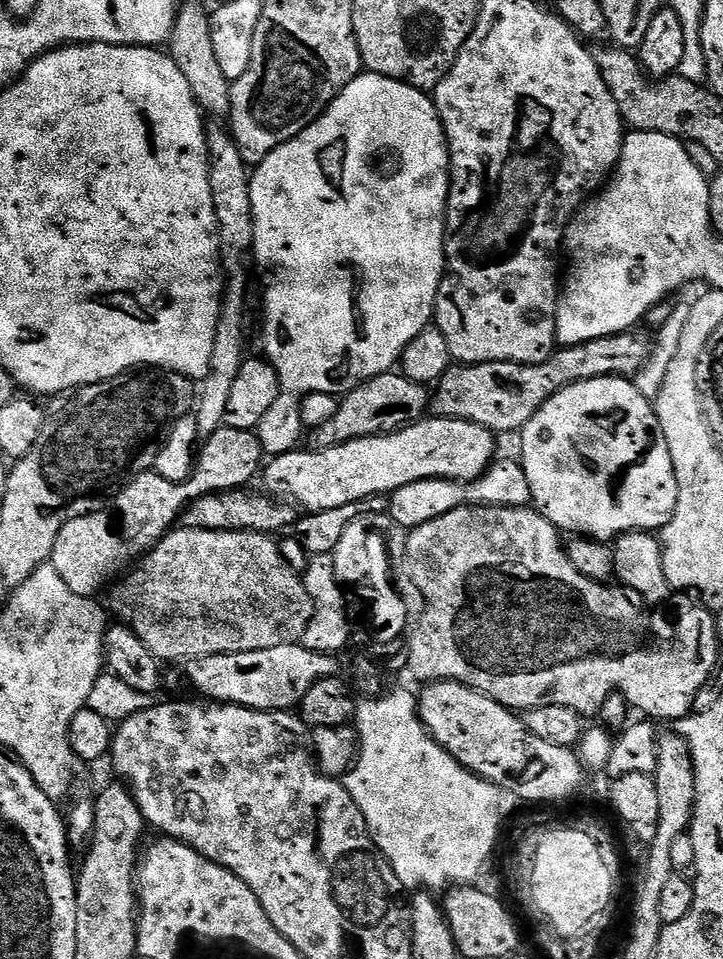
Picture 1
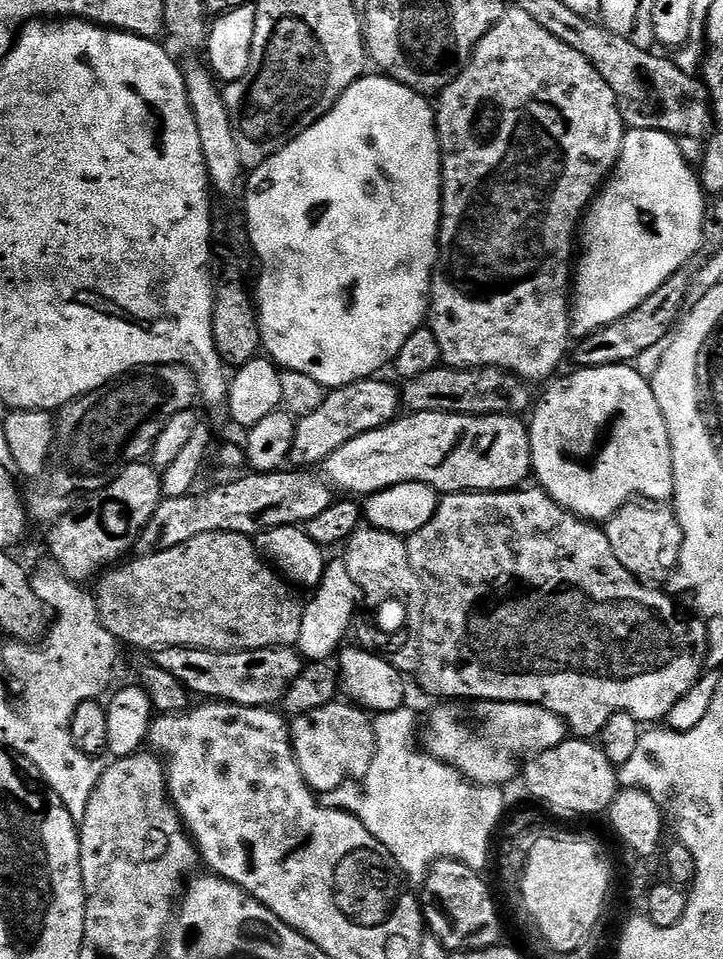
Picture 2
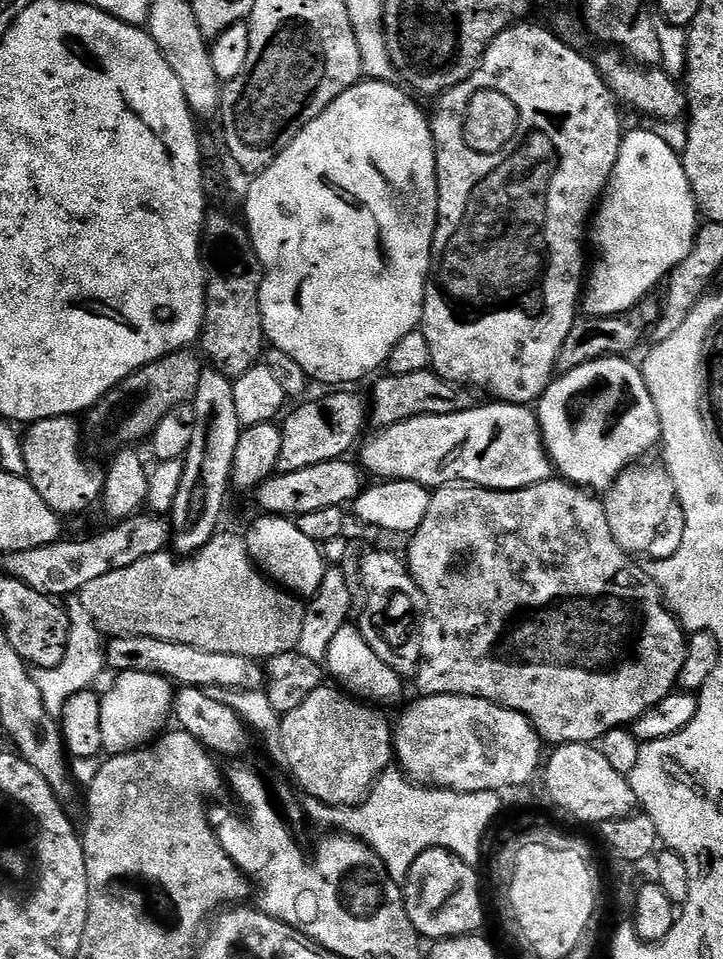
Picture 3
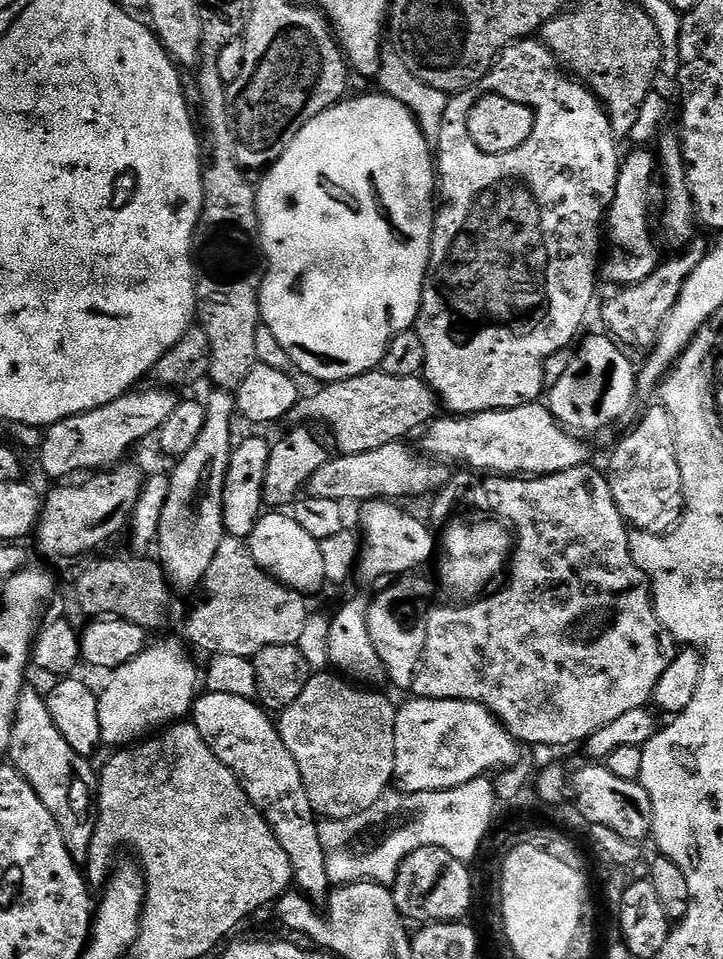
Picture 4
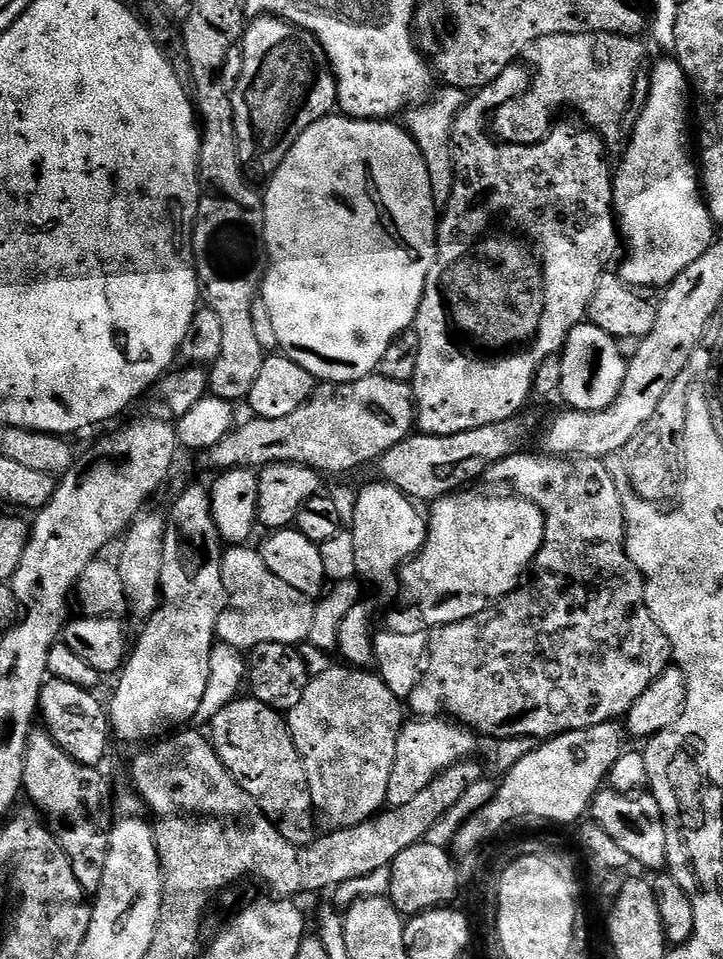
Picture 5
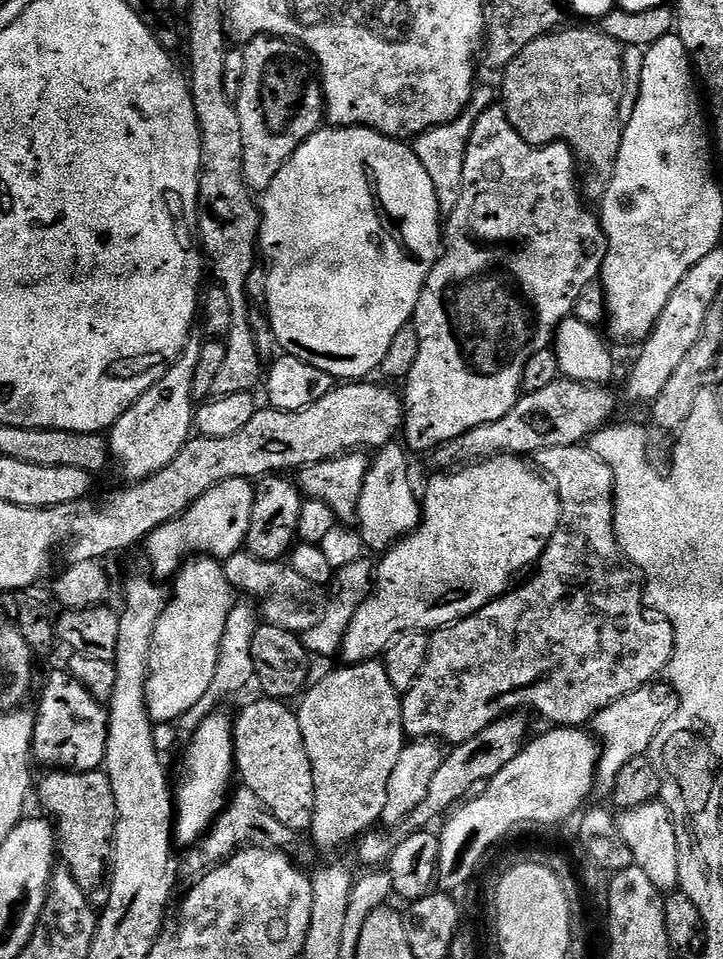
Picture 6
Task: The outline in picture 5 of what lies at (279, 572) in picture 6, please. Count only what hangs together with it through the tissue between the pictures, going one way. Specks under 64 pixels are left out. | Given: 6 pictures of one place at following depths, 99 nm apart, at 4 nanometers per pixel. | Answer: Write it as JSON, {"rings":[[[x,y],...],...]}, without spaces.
{"rings":[[[232,546],[223,553],[222,582],[226,607],[216,623],[216,634],[223,643],[251,650],[266,642],[299,646],[307,641],[314,627],[316,600],[282,582],[255,547]]]}

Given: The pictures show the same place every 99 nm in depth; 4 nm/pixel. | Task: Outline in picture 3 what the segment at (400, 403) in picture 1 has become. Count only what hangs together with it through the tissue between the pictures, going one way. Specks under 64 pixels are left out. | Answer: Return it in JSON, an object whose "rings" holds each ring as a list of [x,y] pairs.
{"rings":[[[356,390],[329,392],[332,393],[321,400],[305,399],[300,402],[305,404],[298,405],[292,413],[289,411],[283,417],[284,425],[278,428],[282,438],[282,454],[278,454],[277,473],[306,470],[306,466],[318,466],[318,462],[345,459],[348,451],[361,443],[360,431],[364,428],[364,420],[366,424],[365,397],[363,400]]]}

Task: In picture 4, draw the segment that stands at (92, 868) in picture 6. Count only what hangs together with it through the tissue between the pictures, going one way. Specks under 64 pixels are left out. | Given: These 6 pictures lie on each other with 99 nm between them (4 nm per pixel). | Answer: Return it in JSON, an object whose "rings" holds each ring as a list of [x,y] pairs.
{"rings":[[[31,690],[20,694],[16,707],[16,721],[10,734],[10,746],[7,759],[11,767],[16,768],[30,782],[34,794],[42,798],[42,806],[50,810],[54,822],[58,822],[58,830],[62,830],[66,850],[70,850],[70,858],[78,865],[87,865],[90,844],[96,829],[98,811],[98,793],[100,781],[97,769],[92,769],[93,761],[86,756],[79,756],[69,744],[58,726],[54,726],[54,718],[50,718],[48,701]]]}

